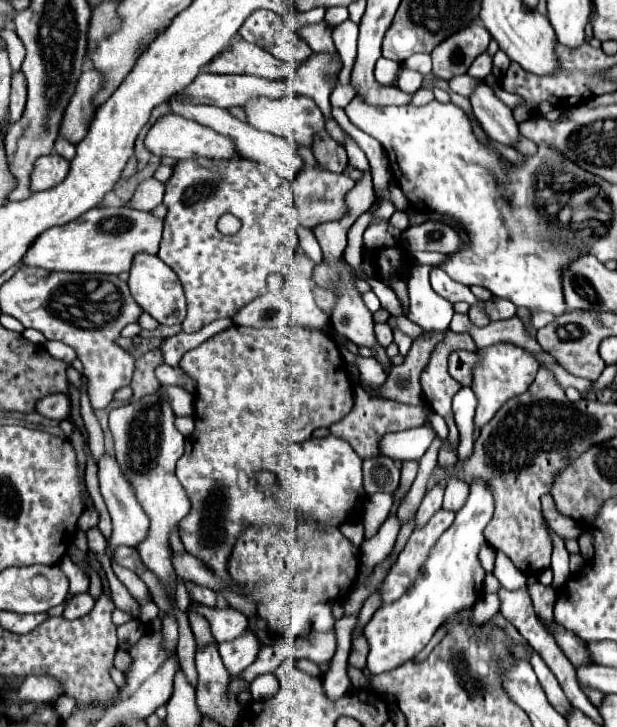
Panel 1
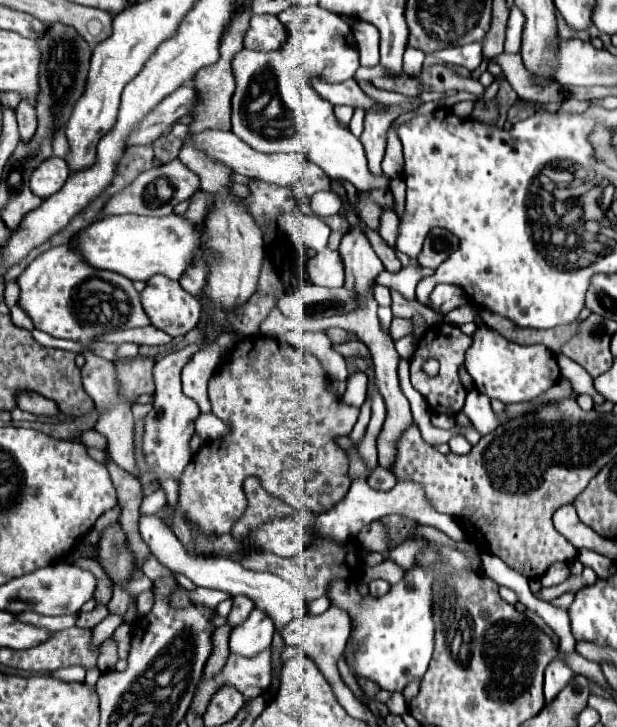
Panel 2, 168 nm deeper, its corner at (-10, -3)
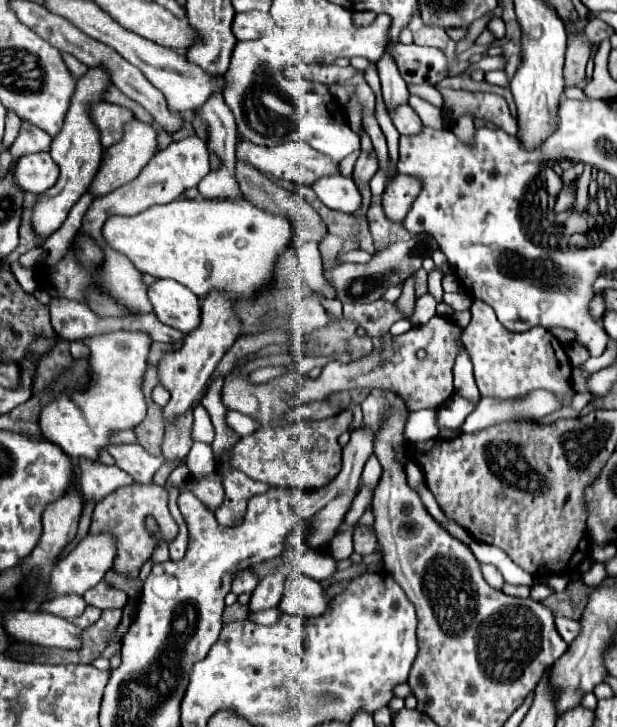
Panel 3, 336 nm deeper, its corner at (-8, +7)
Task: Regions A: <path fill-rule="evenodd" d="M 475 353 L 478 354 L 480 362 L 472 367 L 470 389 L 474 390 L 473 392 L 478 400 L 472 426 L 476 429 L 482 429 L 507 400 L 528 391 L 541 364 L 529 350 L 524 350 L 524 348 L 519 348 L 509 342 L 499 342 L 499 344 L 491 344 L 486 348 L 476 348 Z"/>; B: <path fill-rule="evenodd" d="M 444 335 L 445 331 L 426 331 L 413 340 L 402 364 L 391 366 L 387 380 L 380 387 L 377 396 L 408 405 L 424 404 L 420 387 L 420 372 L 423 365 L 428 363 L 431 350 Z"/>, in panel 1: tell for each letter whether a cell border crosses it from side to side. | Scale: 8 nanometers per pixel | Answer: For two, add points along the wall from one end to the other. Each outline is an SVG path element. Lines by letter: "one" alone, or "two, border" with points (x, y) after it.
A: one
B: one

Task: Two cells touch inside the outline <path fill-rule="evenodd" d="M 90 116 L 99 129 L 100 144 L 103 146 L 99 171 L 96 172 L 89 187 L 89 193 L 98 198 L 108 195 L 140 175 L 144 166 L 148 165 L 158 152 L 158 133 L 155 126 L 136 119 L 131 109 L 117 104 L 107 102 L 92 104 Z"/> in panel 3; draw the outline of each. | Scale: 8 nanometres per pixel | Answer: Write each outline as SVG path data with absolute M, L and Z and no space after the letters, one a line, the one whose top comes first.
M107 102L92 104L90 116L99 129L103 149L119 143L127 124L136 119L131 109Z
M140 119L131 120L123 130L123 137L120 138L119 143L103 149L101 165L89 187L89 193L94 195L95 198L103 197L118 187L136 179L144 166L148 165L149 161L157 154L157 137L158 133L155 126L144 123Z

